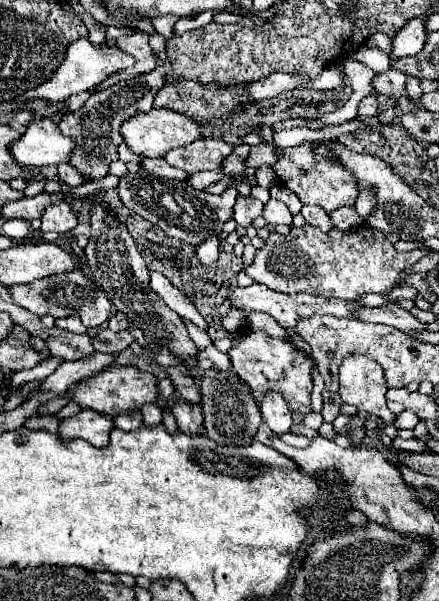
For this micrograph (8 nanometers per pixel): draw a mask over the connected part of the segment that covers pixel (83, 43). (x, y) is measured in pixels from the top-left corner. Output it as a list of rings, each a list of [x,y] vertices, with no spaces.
[[[80,37],[78,41],[70,43],[70,47],[66,49],[66,59],[58,65],[58,71],[54,71],[54,75],[46,83],[26,91],[24,95],[18,95],[18,101],[30,101],[30,99],[46,99],[52,103],[66,101],[70,95],[78,95],[82,91],[88,91],[88,89],[96,87],[100,81],[104,81],[106,77],[110,77],[126,67],[132,67],[132,65],[134,65],[134,57],[124,53],[122,49],[108,47],[106,43],[94,45],[86,37]]]

